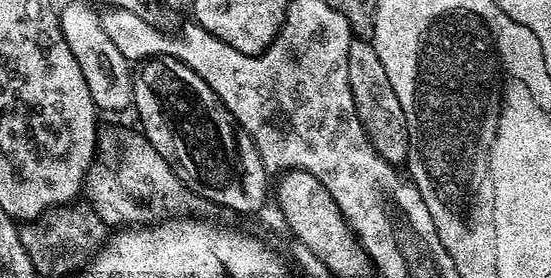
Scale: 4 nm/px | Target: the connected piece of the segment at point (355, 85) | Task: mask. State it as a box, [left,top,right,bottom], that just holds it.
[349,39,407,166]

